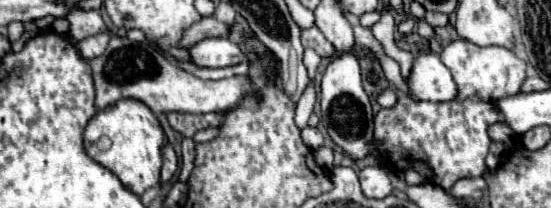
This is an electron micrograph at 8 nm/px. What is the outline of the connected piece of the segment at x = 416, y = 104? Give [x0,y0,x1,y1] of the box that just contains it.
[372,39,526,191]

